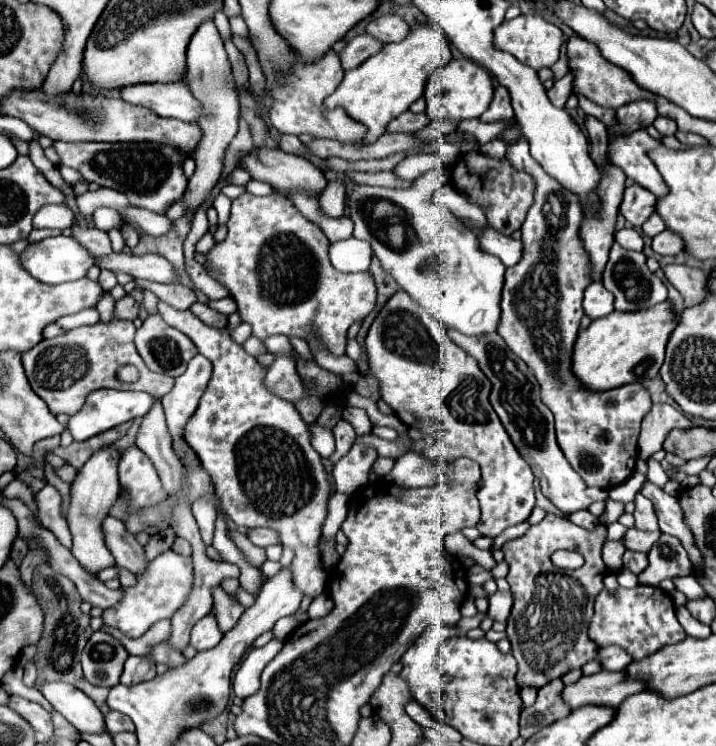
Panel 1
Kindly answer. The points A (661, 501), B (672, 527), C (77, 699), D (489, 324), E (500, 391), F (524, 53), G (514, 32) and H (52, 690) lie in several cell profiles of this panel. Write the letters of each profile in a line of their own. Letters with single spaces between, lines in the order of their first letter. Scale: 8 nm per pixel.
A B
C H
D
E
F G

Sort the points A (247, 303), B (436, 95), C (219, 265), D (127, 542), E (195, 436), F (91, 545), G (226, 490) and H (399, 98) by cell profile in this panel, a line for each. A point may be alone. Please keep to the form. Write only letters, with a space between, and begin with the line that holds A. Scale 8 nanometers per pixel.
A C
B
D
E G
F
H

